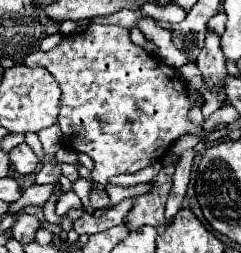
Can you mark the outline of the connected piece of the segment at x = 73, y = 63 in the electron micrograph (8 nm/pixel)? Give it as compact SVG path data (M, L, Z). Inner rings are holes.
M89 23L83 31L63 37L55 49L27 55L23 63L43 67L59 81L63 91L59 113L63 145L93 159L93 179L99 185L97 191L91 191L95 207L109 203L103 189L113 175L137 173L163 159L181 135L203 131L187 117L191 101L185 81L177 77L173 67L133 45L129 31L123 27Z

